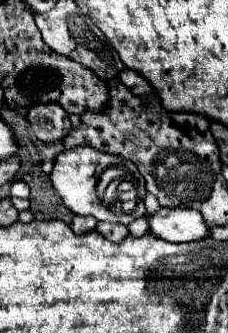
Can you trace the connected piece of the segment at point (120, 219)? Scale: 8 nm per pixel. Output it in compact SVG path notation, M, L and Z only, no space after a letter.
M79 146L79 148L73 148L73 150L65 150L55 158L55 166L53 166L53 172L51 172L49 178L53 182L53 188L61 196L63 204L73 214L95 216L95 220L101 220L101 222L115 222L115 224L129 226L135 218L145 216L143 198L145 198L147 190L145 190L145 182L139 176L137 168L129 162L129 190L123 192L123 184L121 184L121 192L119 192L119 186L117 186L115 196L105 196L105 194L97 192L97 184L99 184L101 174L111 166L123 166L123 164L127 164L127 162L119 156L97 152L91 146Z

